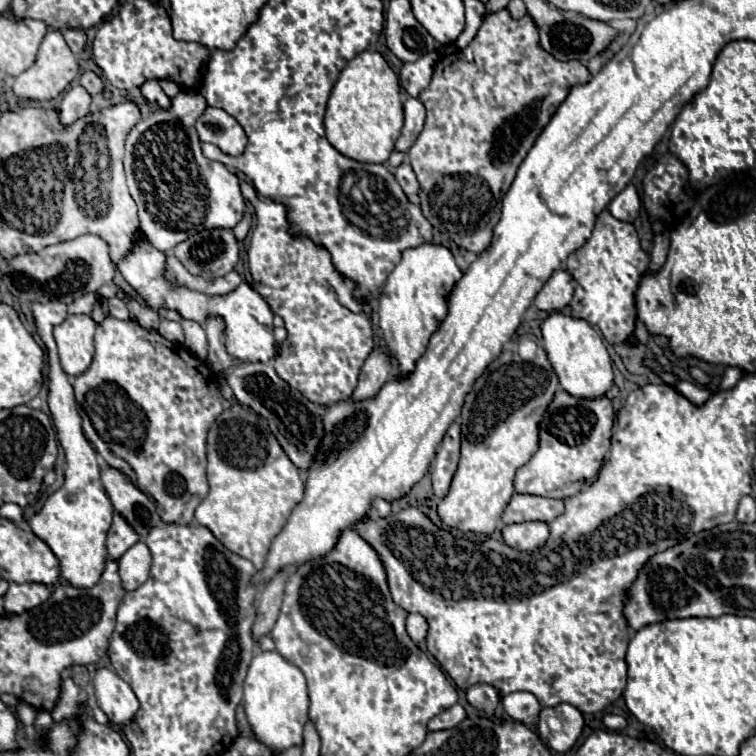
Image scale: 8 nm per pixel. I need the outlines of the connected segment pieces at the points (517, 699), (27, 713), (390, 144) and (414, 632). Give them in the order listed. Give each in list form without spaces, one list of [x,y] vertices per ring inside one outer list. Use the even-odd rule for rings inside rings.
[[[528,692],[508,694],[508,696],[502,698],[502,704],[504,704],[504,710],[508,712],[510,718],[524,722],[530,728],[534,728],[540,720],[542,704],[536,700],[534,694],[528,694]]]
[[[18,702],[16,706],[17,718],[23,725],[33,725],[36,718],[36,709],[26,702]]]
[[[364,50],[340,72],[326,106],[324,126],[328,142],[344,156],[370,164],[388,160],[404,126],[404,110],[398,78],[380,52]]]
[[[408,614],[408,620],[406,620],[406,630],[410,634],[410,638],[420,644],[426,640],[426,632],[428,632],[428,622],[420,616],[420,614]]]

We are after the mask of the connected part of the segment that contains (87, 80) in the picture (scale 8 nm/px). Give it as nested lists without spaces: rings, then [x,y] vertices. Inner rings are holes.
[[[84,72],[80,78],[78,78],[78,82],[88,90],[88,94],[90,96],[96,96],[96,94],[100,94],[102,92],[102,80],[94,74],[94,72]]]

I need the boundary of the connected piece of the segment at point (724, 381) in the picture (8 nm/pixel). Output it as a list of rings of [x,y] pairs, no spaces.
[[[728,366],[728,368],[724,370],[724,374],[722,374],[722,378],[720,378],[718,388],[720,388],[720,390],[730,390],[730,388],[734,388],[736,382],[740,380],[740,376],[744,376],[744,372],[742,372],[740,368]]]

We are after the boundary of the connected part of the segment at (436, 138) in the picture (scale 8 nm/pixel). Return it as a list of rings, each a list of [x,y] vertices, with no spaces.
[[[508,10],[484,16],[476,38],[464,50],[438,60],[430,86],[418,96],[426,106],[426,124],[408,150],[408,158],[420,182],[422,212],[432,226],[448,234],[460,248],[482,254],[492,242],[494,226],[500,222],[502,184],[508,164],[524,160],[524,154],[528,154],[556,106],[568,96],[568,90],[586,82],[590,82],[590,74],[584,64],[556,62],[556,58],[544,54],[528,14],[520,20],[514,20]]]

